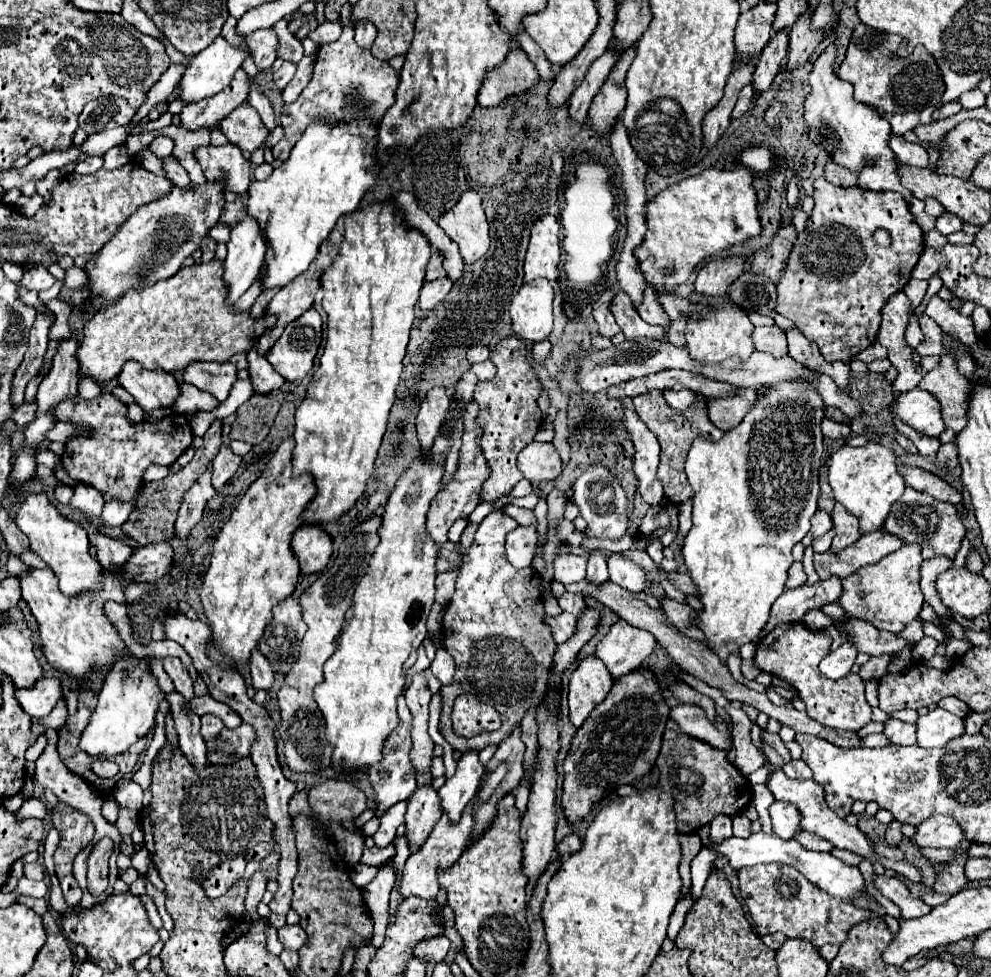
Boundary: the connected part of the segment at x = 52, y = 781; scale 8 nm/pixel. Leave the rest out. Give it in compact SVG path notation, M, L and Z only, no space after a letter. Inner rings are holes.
M47 727L47 729L45 729L45 735L47 735L47 747L45 747L43 755L37 759L35 779L37 779L43 787L49 787L49 789L59 797L59 801L65 801L67 805L73 805L73 807L81 809L83 813L91 815L91 821L95 823L95 837L93 837L91 845L95 845L95 843L97 843L97 841L101 841L103 837L111 837L111 839L115 841L115 851L113 851L113 855L111 855L109 859L109 885L106 891L101 895L101 897L99 897L99 899L95 899L93 895L83 895L83 899L81 899L81 903L79 903L79 909L81 909L81 907L93 907L97 901L105 901L105 899L111 895L111 891L113 891L113 887L117 881L117 865L115 865L115 859L117 859L117 855L121 853L119 845L121 845L121 841L123 841L123 839L121 839L121 835L119 835L117 827L115 827L113 823L105 821L105 817L101 815L101 805L103 805L101 795L99 795L99 793L97 793L97 791L87 783L87 781L83 781L79 775L71 773L71 771L63 765L63 761L59 759L59 753L57 753L57 731L55 731L55 729L51 729L51 727Z

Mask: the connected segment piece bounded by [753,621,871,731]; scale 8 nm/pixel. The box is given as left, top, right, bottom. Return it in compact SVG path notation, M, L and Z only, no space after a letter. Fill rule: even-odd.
M803 621L779 623L759 641L753 661L759 671L781 677L793 689L797 689L799 699L805 703L807 715L811 719L819 721L825 727L859 731L871 721L871 707L865 701L863 679L857 673L847 673L839 681L833 681L819 671L819 663L830 652L831 642L831 635L827 635L825 629L809 629Z

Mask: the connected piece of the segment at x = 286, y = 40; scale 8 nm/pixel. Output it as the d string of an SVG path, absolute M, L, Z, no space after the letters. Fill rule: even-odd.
M277 23L275 25L275 33L279 37L277 57L281 57L283 61L299 63L299 59L303 57L303 45L301 45L301 41L295 39L291 31L287 31L287 25L285 23Z

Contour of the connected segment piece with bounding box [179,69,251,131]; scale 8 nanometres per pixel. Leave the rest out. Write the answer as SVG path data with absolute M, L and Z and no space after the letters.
M239 69L233 77L233 81L213 95L211 99L203 99L199 103L189 103L181 111L181 127L189 131L205 129L205 127L215 127L223 117L227 117L235 107L247 101L249 95L249 85L251 79L245 75L243 69Z

